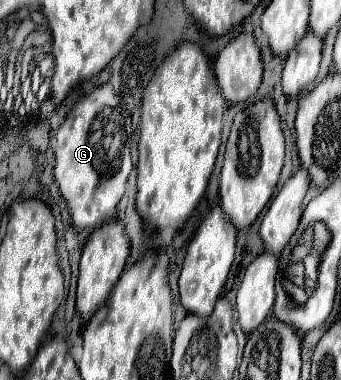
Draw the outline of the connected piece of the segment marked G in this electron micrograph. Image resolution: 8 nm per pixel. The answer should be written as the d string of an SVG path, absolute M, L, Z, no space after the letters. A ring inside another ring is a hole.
M109 83L99 85L67 113L57 131L55 181L69 205L71 223L77 231L93 231L105 223L107 217L111 219L125 193L131 171L131 115L127 109L119 111L119 105L121 99Z

